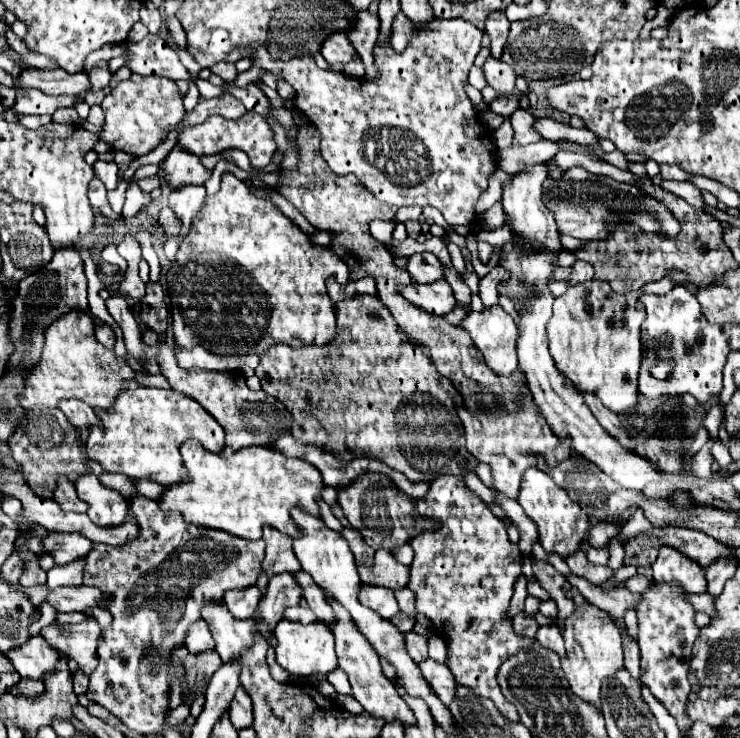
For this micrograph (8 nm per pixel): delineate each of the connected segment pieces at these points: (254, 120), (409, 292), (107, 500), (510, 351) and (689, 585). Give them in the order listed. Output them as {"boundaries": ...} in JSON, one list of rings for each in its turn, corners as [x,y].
{"boundaries":[[[[248,112],[238,120],[226,120],[222,116],[210,116],[202,124],[186,128],[186,150],[192,154],[218,154],[222,148],[238,148],[248,154],[254,168],[266,168],[276,152],[276,142],[272,140],[272,130],[262,116]]],[[[438,280],[438,282],[432,282],[432,284],[400,286],[400,294],[408,302],[412,302],[414,306],[422,308],[424,312],[428,312],[432,316],[444,316],[456,304],[452,288],[446,280]]],[[[96,474],[80,476],[76,482],[78,498],[84,500],[90,510],[88,516],[98,526],[118,526],[124,522],[128,512],[128,502],[122,498],[120,492],[106,488]]],[[[500,306],[484,312],[470,312],[460,326],[470,332],[474,344],[486,358],[486,364],[500,376],[510,376],[516,368],[516,326],[510,314]]],[[[660,548],[660,554],[652,564],[652,578],[654,582],[678,582],[686,594],[706,592],[704,570],[672,548]]]]}

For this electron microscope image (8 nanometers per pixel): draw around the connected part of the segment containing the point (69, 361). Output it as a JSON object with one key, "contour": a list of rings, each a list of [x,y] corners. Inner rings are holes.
{"contour":[[[68,312],[46,330],[46,346],[40,364],[28,376],[20,404],[28,410],[36,404],[54,408],[64,398],[80,398],[92,408],[110,408],[118,394],[134,380],[134,370],[112,350],[100,346],[94,334],[96,322],[88,312]]]}

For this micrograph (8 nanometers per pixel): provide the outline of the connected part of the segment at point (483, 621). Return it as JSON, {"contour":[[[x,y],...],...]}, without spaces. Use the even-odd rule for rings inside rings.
{"contour":[[[438,476],[432,482],[428,494],[416,500],[416,512],[440,524],[440,528],[426,530],[408,542],[414,548],[408,588],[416,596],[416,612],[424,614],[432,622],[434,632],[448,642],[448,666],[454,672],[456,682],[470,688],[476,696],[492,700],[500,714],[504,714],[504,718],[516,722],[518,712],[512,702],[508,702],[500,692],[496,670],[500,666],[500,660],[508,660],[520,650],[532,648],[532,644],[536,642],[534,638],[518,636],[512,628],[512,620],[508,618],[512,588],[516,578],[522,574],[522,554],[518,546],[508,540],[504,522],[492,514],[486,502],[482,502],[472,490],[464,486],[460,476]]]}

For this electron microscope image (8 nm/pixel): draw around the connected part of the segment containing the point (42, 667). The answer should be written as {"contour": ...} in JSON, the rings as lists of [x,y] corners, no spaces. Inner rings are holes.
{"contour":[[[40,634],[32,636],[20,648],[6,652],[6,656],[12,660],[20,676],[32,680],[42,680],[44,674],[52,672],[60,660],[60,652],[48,646],[48,642]]]}

